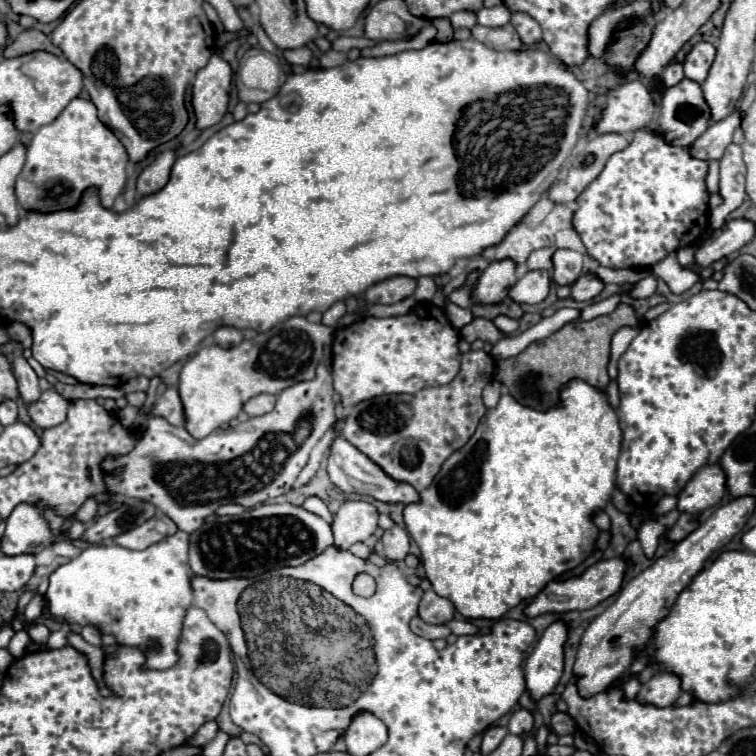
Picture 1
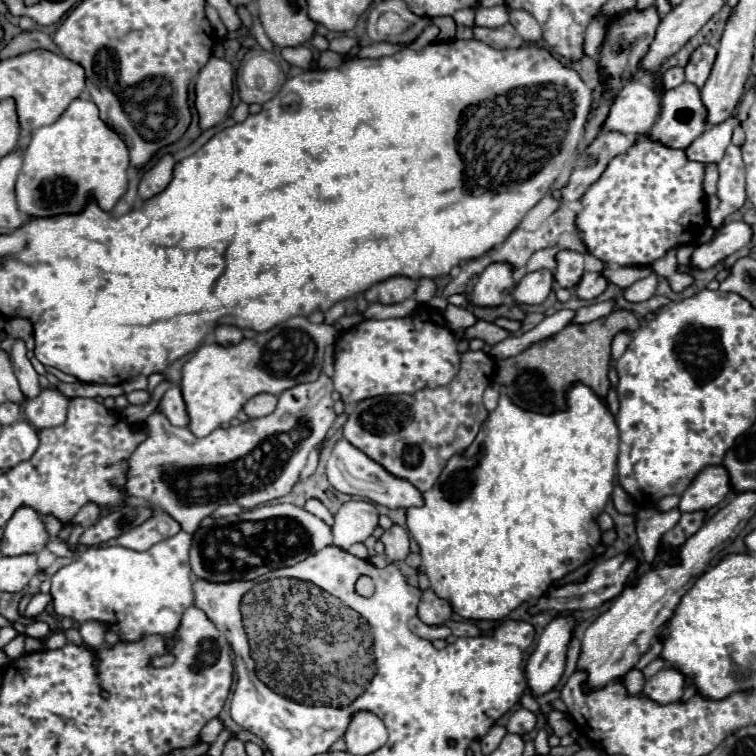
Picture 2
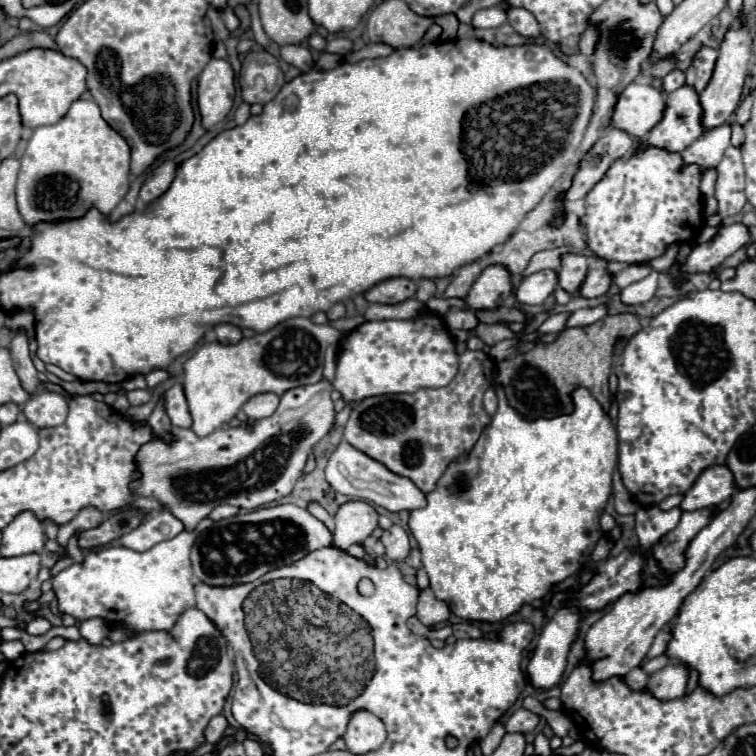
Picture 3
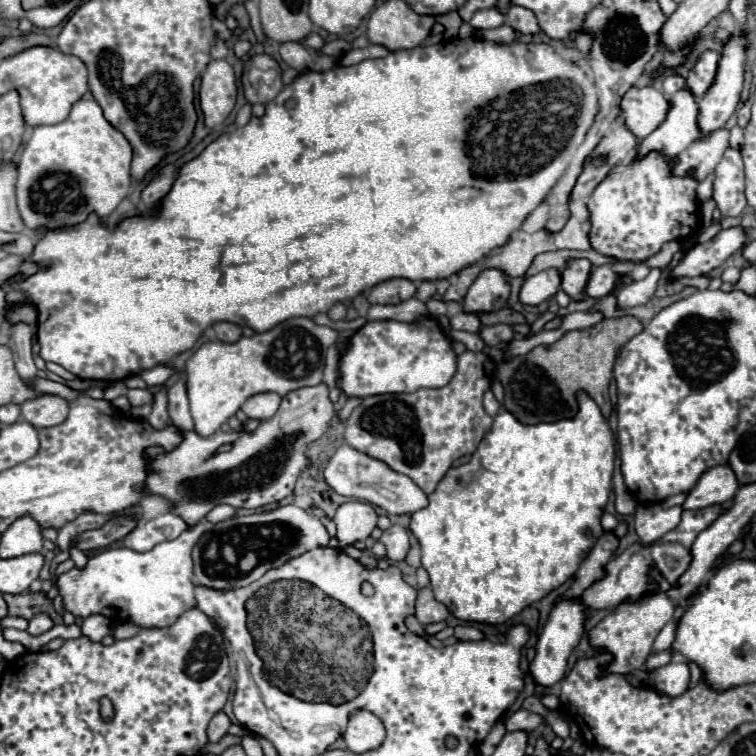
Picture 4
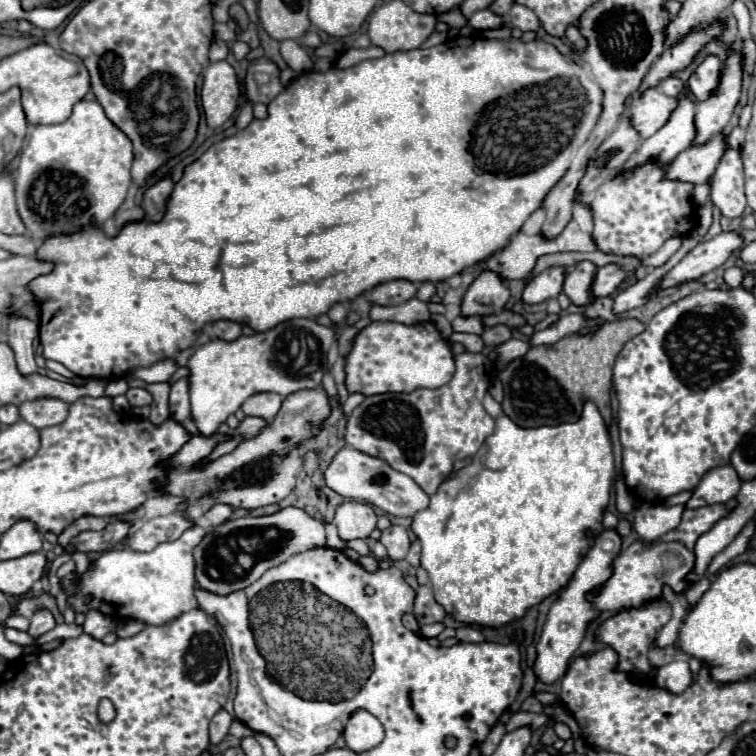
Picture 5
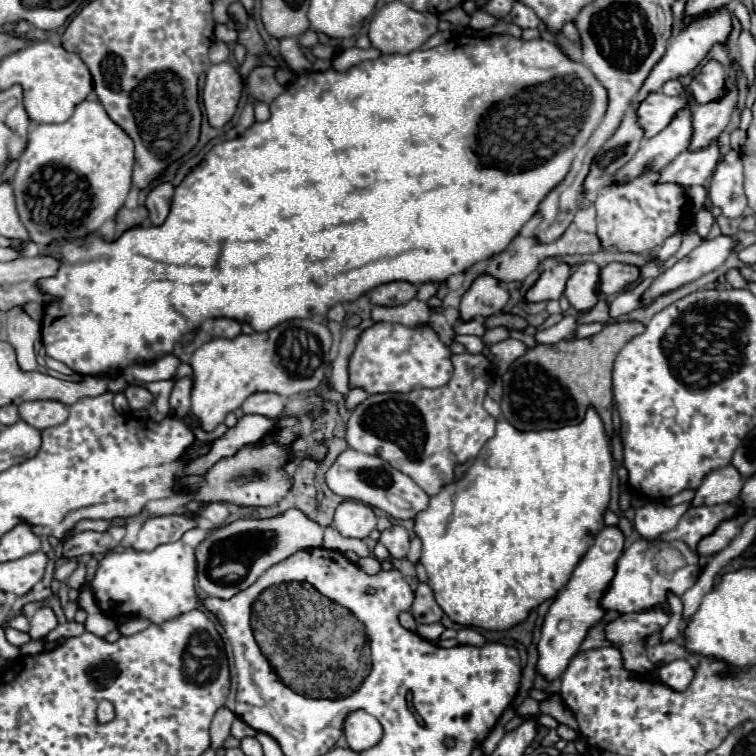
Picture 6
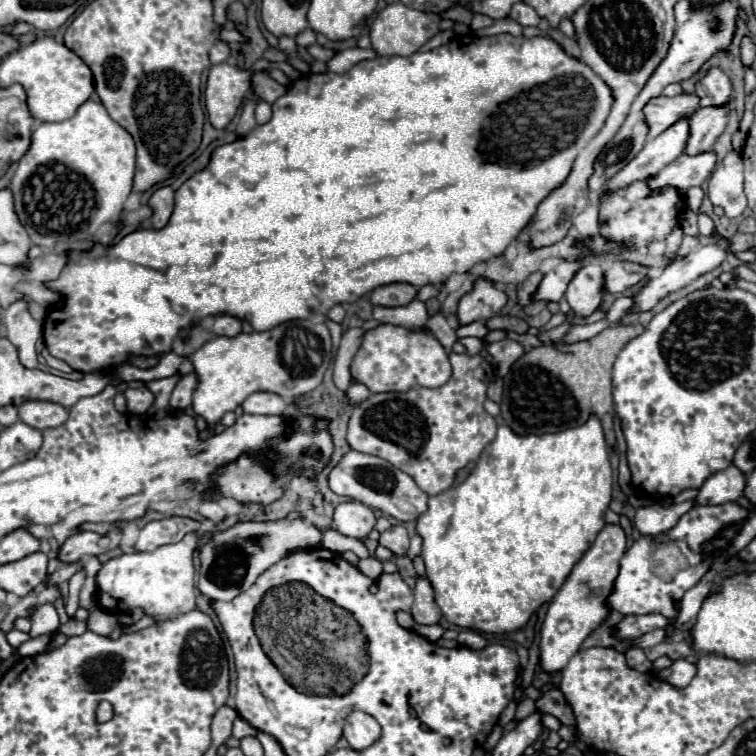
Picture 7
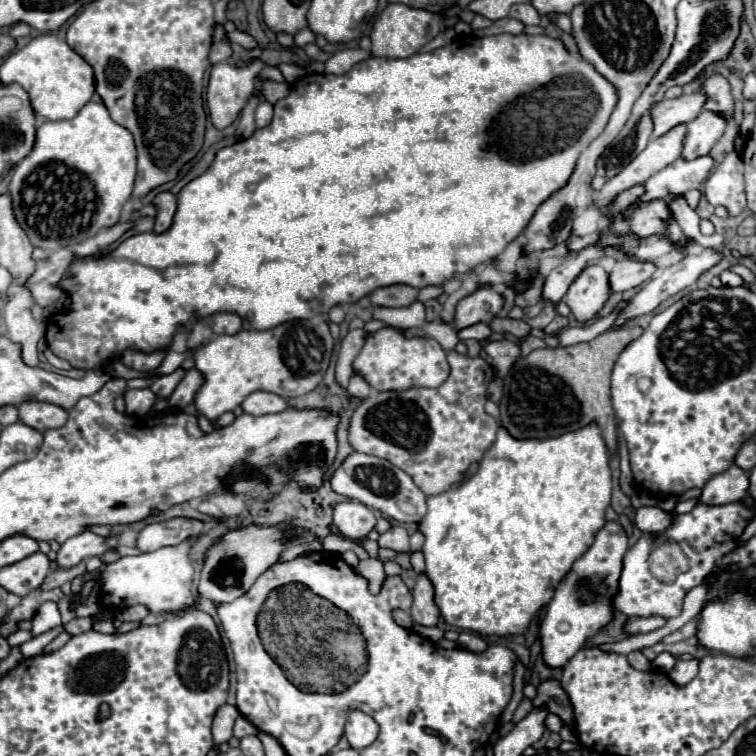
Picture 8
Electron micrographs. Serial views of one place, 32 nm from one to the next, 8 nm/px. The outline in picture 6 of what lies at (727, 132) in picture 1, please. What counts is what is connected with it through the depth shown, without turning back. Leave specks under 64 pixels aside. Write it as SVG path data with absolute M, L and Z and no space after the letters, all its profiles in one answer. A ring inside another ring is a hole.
M712 144L700 152L682 152L672 160L662 172L658 184L678 184L682 188L690 188L696 184L706 184L710 174L718 164L718 146Z

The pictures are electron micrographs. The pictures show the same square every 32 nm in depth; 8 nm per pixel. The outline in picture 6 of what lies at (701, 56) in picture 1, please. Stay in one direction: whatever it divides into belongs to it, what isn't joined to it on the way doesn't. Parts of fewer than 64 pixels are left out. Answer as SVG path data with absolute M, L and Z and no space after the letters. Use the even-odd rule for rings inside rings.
M708 62L700 76L694 78L692 82L692 96L696 98L698 104L710 104L710 102L718 102L722 96L726 96L726 80L728 74L722 68L722 64L718 62Z

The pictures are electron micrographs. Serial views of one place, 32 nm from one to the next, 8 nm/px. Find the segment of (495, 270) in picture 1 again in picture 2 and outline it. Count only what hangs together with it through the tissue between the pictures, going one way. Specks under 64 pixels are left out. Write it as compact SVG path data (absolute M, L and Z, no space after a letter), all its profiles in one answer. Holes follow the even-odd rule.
M496 262L490 264L474 282L468 302L472 306L480 308L494 308L506 302L508 294L514 288L514 278L512 278L512 268L508 264Z

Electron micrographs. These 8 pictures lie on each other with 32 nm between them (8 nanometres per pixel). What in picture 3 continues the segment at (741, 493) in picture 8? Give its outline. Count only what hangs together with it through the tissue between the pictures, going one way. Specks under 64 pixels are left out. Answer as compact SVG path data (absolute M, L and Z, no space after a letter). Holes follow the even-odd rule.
M712 466L706 468L694 486L684 494L684 500L680 504L682 510L700 510L718 506L724 500L728 500L736 490L734 476L728 466Z

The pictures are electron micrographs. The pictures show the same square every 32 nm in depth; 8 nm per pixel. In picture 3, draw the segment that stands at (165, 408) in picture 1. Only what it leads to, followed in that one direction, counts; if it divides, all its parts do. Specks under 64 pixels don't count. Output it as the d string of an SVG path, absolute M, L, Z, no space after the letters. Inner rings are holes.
M176 382L172 388L168 388L164 398L166 398L166 412L172 420L172 426L192 428L192 418L190 418L190 412L188 412L188 402L186 402L182 384Z

